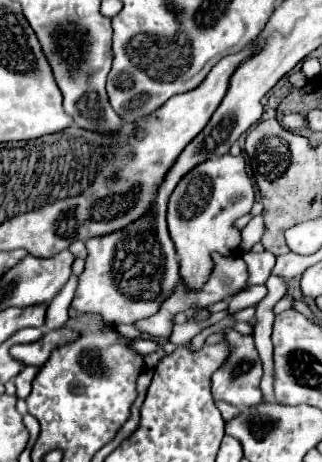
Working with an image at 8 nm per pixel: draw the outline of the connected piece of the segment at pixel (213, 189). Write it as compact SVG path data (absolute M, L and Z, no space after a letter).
M223 155L219 159L209 159L179 181L169 199L167 223L179 257L179 273L187 287L199 291L207 283L215 267L211 257L213 253L227 257L239 251L241 231L235 227L235 221L251 211L253 201L255 191L242 155Z

